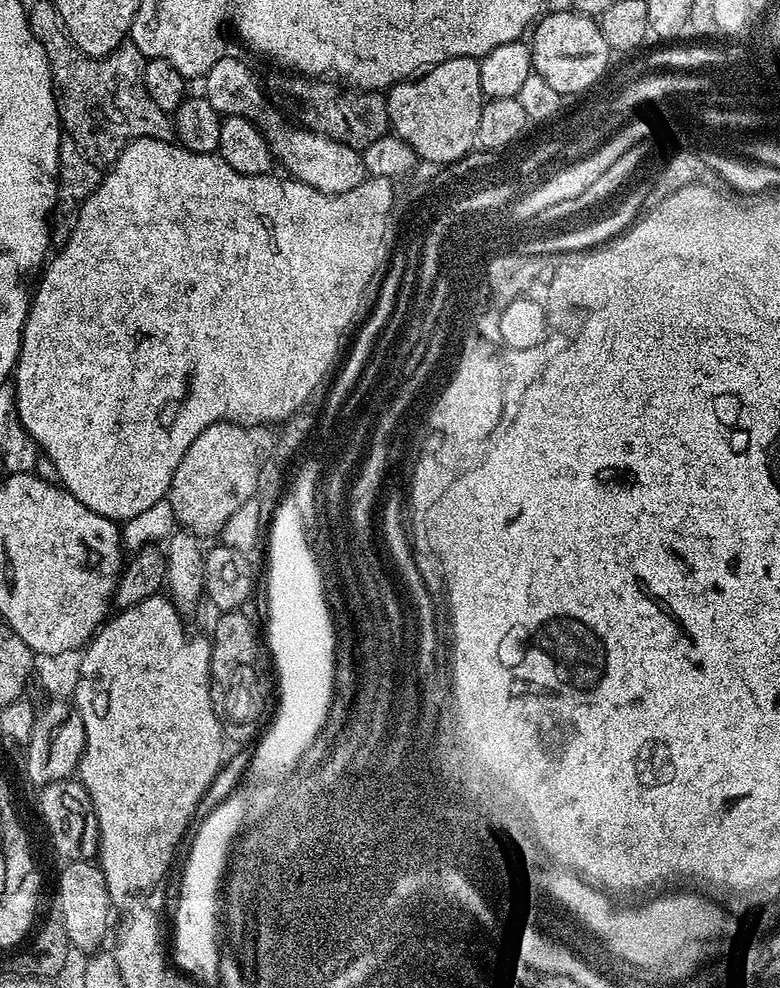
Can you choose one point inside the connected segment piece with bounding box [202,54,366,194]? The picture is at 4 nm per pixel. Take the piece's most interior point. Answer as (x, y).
(332, 167)

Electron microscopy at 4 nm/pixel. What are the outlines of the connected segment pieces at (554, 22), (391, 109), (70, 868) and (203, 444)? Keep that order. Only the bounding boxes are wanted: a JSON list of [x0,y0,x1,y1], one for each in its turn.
[[531,11,610,98],[387,57,485,166],[56,859,110,954],[166,420,264,538]]

